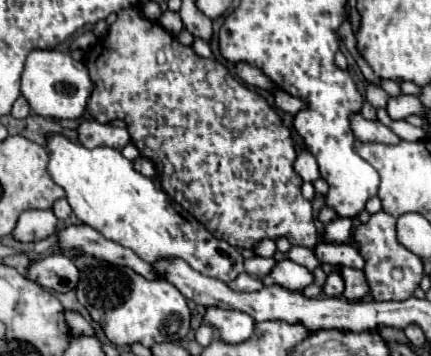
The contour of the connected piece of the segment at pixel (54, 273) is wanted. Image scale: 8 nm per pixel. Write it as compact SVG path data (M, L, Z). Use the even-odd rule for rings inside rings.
M53 254L31 264L29 280L35 280L55 292L67 292L77 286L79 270L75 268L73 260L65 254Z

